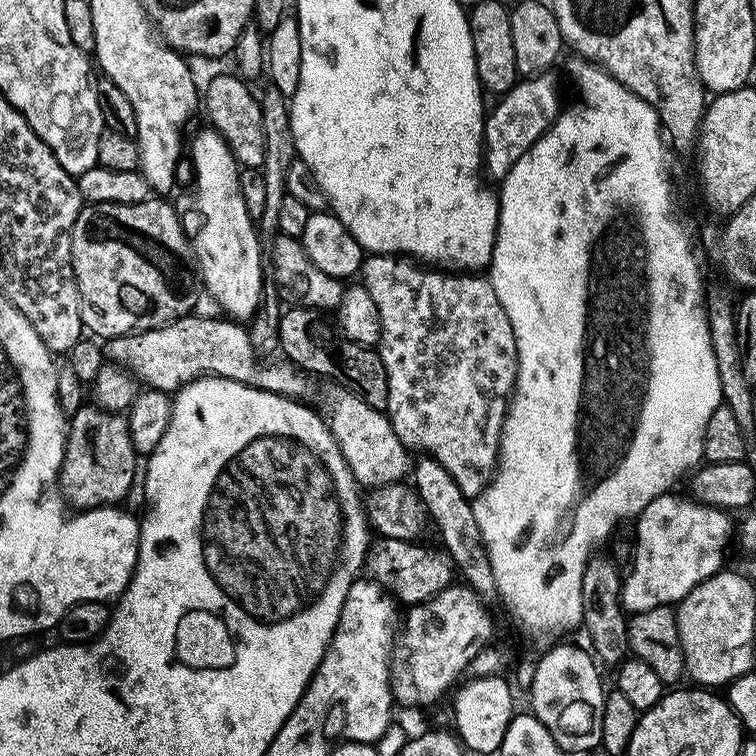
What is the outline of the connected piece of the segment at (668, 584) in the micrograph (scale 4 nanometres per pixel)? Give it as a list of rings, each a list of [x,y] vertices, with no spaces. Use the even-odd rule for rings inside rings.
[[[665,494],[654,498],[646,510],[635,517],[636,524],[636,553],[632,556],[632,573],[623,577],[624,589],[620,595],[620,601],[624,603],[625,613],[631,614],[642,610],[654,610],[654,606],[675,605],[694,586],[706,582],[714,573],[725,567],[724,555],[728,552],[728,543],[734,540],[734,524],[727,511],[723,508],[716,508],[714,505],[702,503],[687,495],[676,496],[677,494]]]

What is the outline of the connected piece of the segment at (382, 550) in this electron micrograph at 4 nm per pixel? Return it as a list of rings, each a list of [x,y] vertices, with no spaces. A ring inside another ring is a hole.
[[[373,539],[369,543],[366,557],[367,575],[377,580],[401,605],[426,604],[442,590],[452,587],[454,565],[443,547],[436,546],[431,552],[430,549],[423,548],[424,546],[415,540]]]

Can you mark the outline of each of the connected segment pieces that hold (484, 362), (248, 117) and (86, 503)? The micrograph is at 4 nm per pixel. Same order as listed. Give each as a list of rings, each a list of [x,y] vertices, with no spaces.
[[[368,254],[365,255],[364,262],[360,266],[358,280],[366,286],[366,290],[370,290],[378,306],[378,318],[382,318],[382,334],[378,351],[382,358],[382,366],[386,366],[386,378],[390,386],[386,415],[394,428],[394,433],[407,449],[417,448],[417,453],[437,460],[458,484],[462,494],[469,498],[482,494],[484,487],[496,475],[496,462],[500,459],[500,435],[504,429],[504,418],[508,415],[508,402],[512,399],[516,387],[518,370],[518,346],[514,338],[514,326],[510,326],[510,318],[506,318],[506,310],[502,310],[502,302],[498,302],[498,294],[494,294],[491,279],[484,274],[461,274],[456,270],[441,270],[435,266],[425,266],[399,254],[390,256]]]
[[[239,75],[216,76],[202,88],[202,112],[208,115],[207,123],[216,129],[216,133],[226,142],[241,168],[263,166],[266,158],[266,142],[263,136],[261,101],[257,93],[251,92],[249,85]]]
[[[85,403],[71,413],[66,424],[64,461],[60,467],[60,493],[73,509],[102,508],[124,502],[134,482],[134,442],[130,442],[127,415]]]

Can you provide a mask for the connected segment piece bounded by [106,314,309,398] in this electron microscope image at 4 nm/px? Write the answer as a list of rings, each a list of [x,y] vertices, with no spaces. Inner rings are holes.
[[[189,314],[172,321],[170,324],[164,324],[161,328],[151,328],[145,332],[131,332],[125,336],[114,336],[107,341],[106,344],[106,356],[111,363],[129,371],[133,376],[136,377],[137,381],[141,385],[147,386],[149,388],[157,388],[163,392],[169,394],[175,393],[177,389],[185,388],[190,382],[194,382],[200,376],[221,376],[222,378],[230,378],[234,382],[242,382],[243,384],[248,384],[251,388],[260,388],[264,392],[273,392],[279,396],[286,396],[289,398],[304,398],[304,395],[308,392],[308,380],[309,377],[305,375],[301,369],[297,368],[295,364],[291,362],[283,362],[284,364],[263,364],[262,361],[256,357],[257,345],[249,336],[249,329],[245,327],[243,323],[237,322],[231,318],[219,318],[220,320],[215,320],[212,316],[196,316],[197,314]]]

